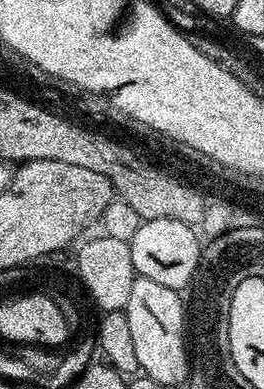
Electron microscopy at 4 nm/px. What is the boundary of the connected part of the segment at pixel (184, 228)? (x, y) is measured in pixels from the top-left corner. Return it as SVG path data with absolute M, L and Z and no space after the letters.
M147 219L144 220L139 229L139 233L135 233L135 237L130 239L128 244L131 249L131 265L134 272L142 279L150 279L151 281L159 281L159 285L167 285L167 289L180 292L181 287L185 287L189 282L194 282L197 274L197 266L201 259L203 243L197 240L197 235L192 226L179 221L171 221L170 219Z

